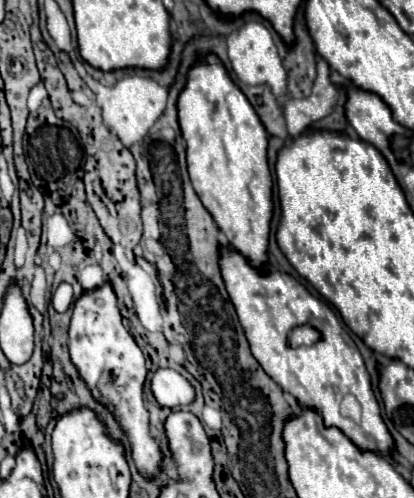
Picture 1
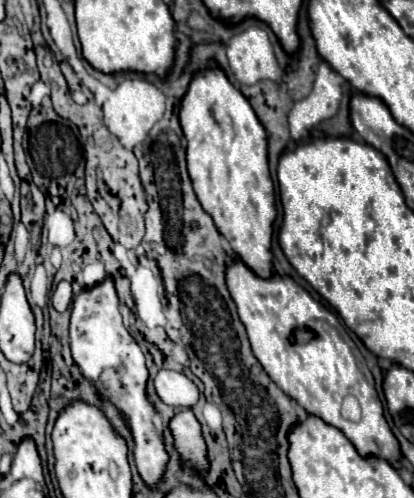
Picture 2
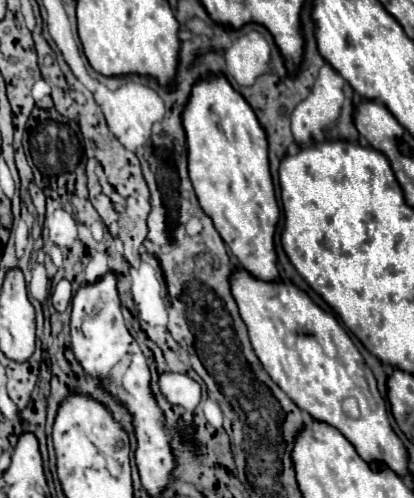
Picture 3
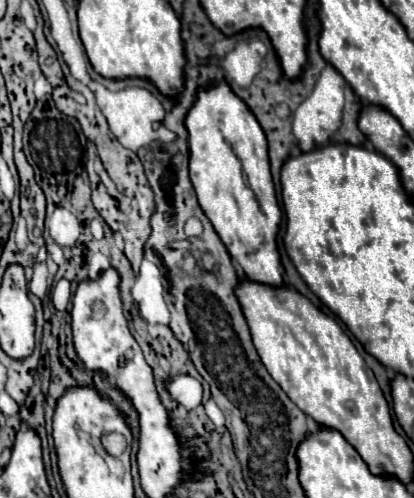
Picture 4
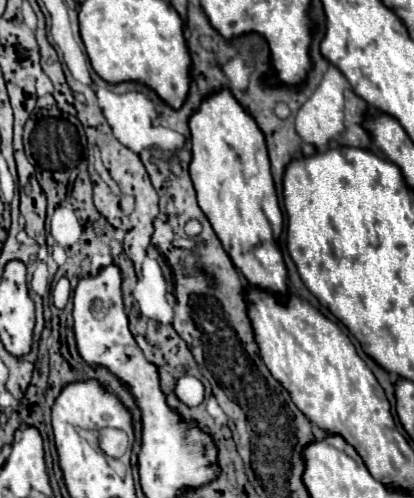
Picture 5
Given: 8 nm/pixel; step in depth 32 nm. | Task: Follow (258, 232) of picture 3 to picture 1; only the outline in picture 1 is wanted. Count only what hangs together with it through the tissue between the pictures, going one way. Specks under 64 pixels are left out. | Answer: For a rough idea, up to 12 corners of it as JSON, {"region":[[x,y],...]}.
{"region":[[210,54],[178,100],[192,186],[268,268],[268,136]]}

